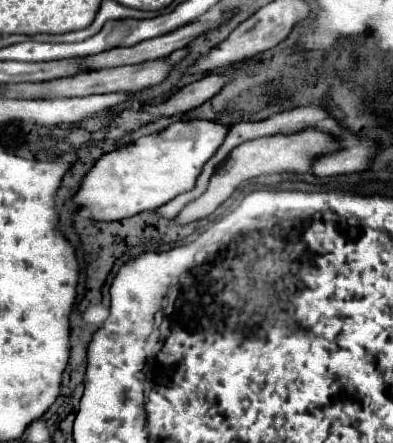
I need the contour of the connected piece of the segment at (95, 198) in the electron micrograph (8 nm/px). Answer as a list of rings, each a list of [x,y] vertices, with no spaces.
[[[209,119],[175,121],[165,131],[105,153],[85,175],[75,203],[91,209],[95,221],[119,221],[143,211],[155,211],[177,195],[191,191],[203,165],[221,147],[229,125]]]

